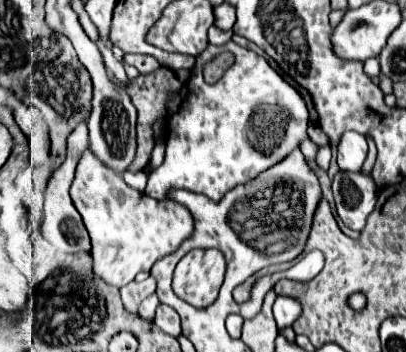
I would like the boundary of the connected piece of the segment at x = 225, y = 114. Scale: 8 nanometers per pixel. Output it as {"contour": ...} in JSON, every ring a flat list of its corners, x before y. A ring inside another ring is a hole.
{"contour":[[233,41,221,47,209,45,197,57,193,77,167,107,165,161,149,175,145,195,165,201,171,189,187,189,219,201,231,187,247,183,285,159,293,149,299,149,299,143,309,139,307,129,309,111,305,99,265,57],[223,51,235,55,235,65,215,85,207,85,201,69]]}

